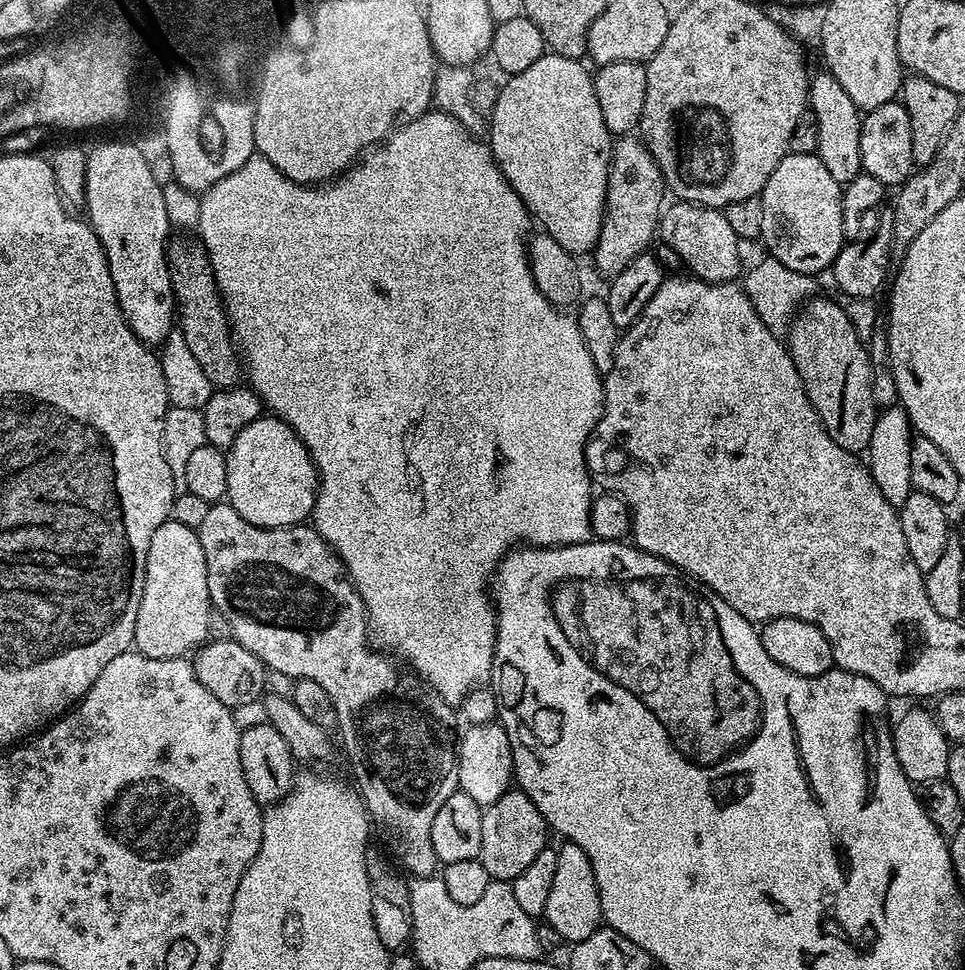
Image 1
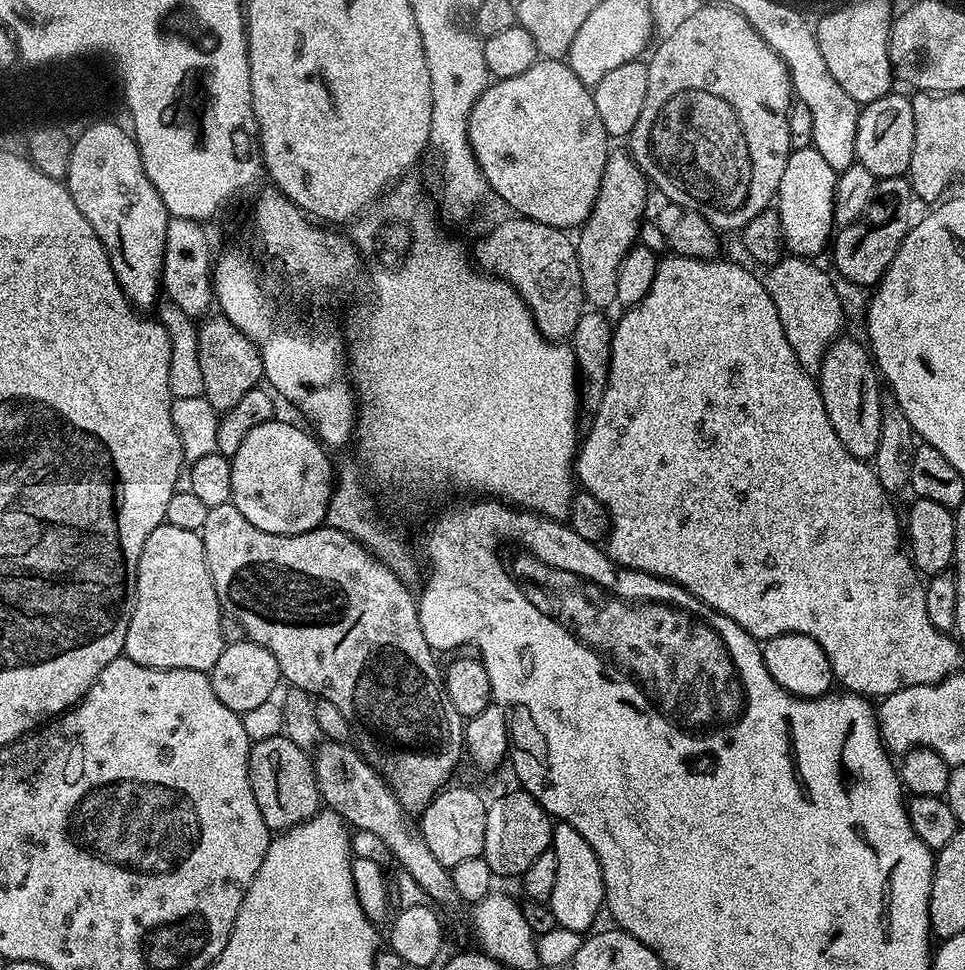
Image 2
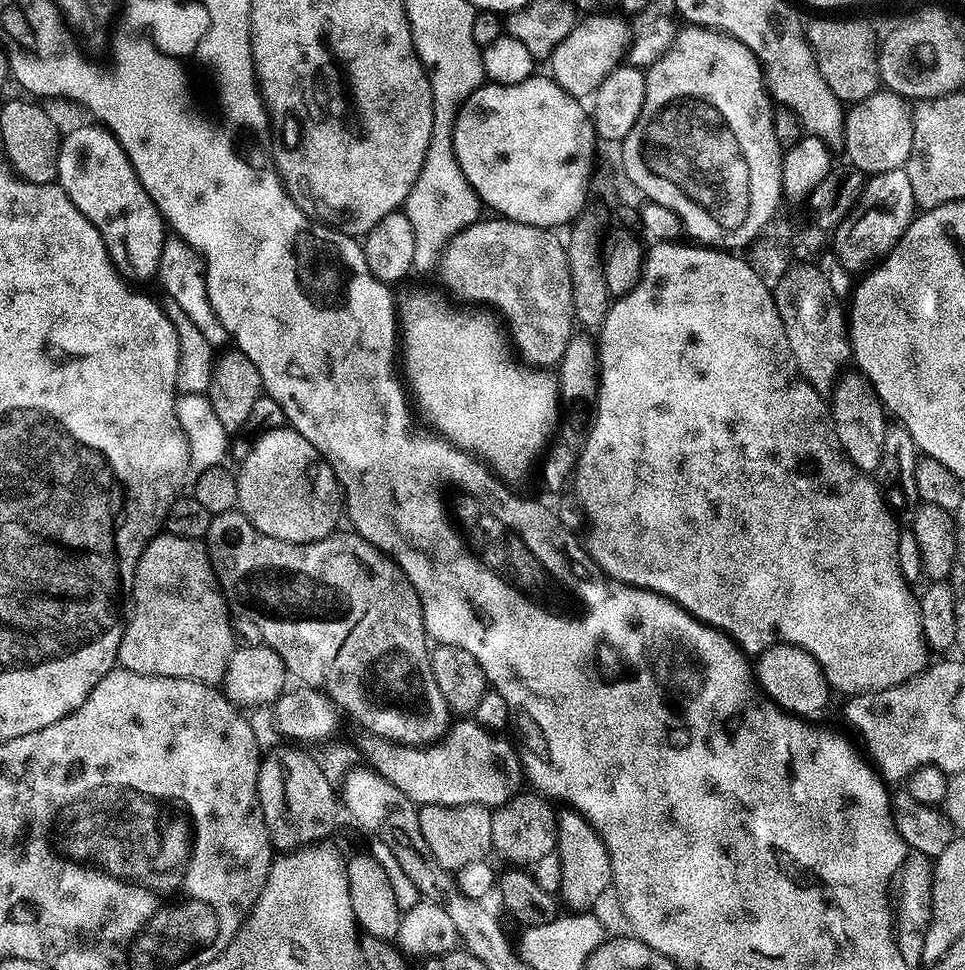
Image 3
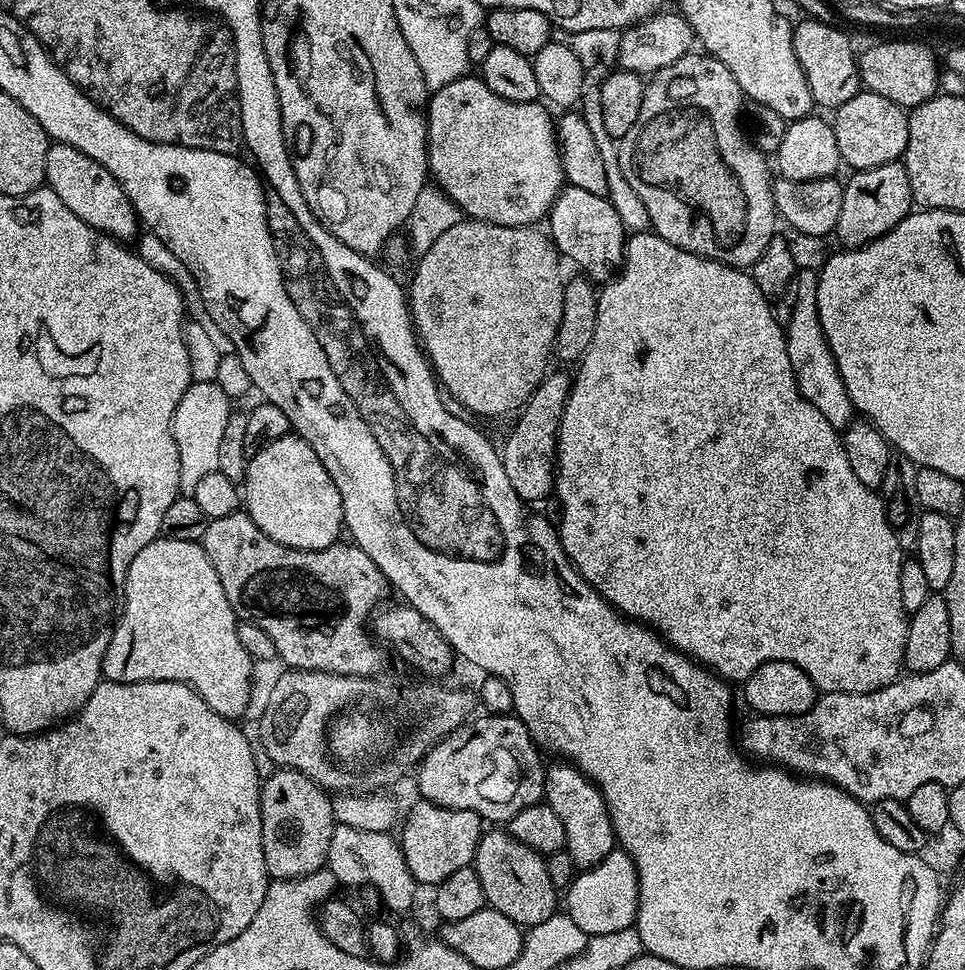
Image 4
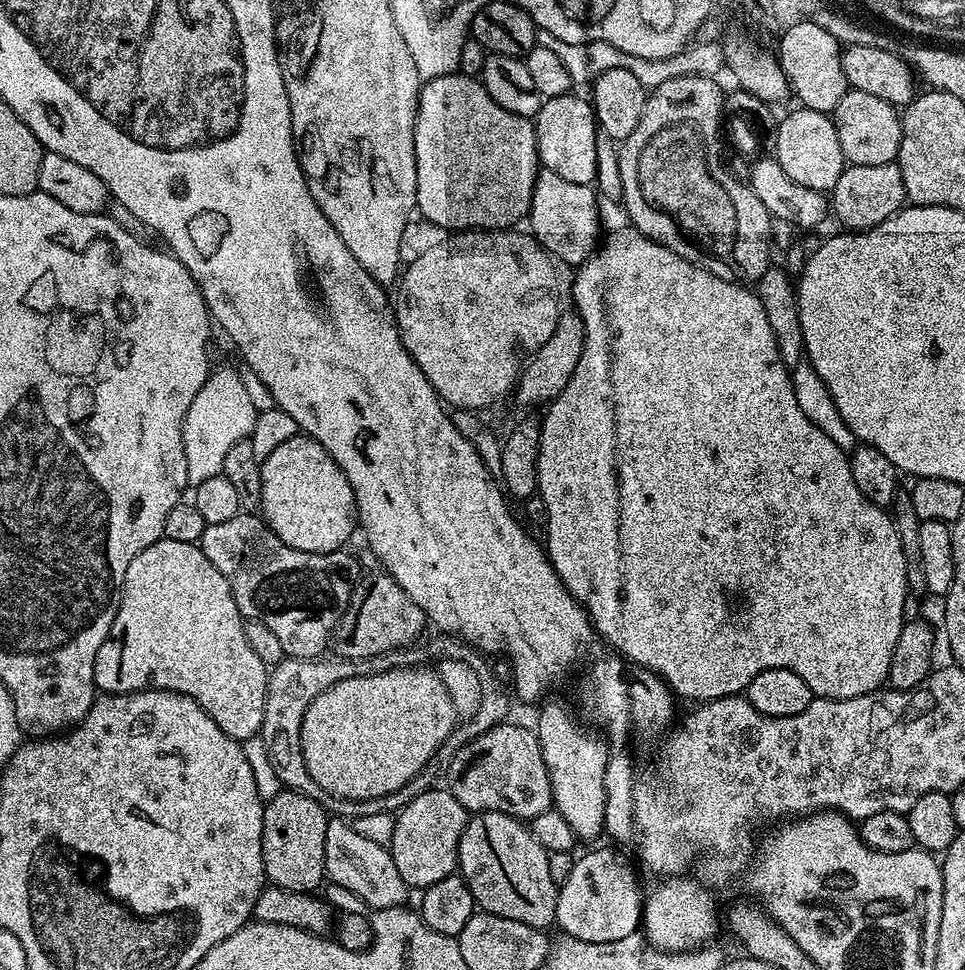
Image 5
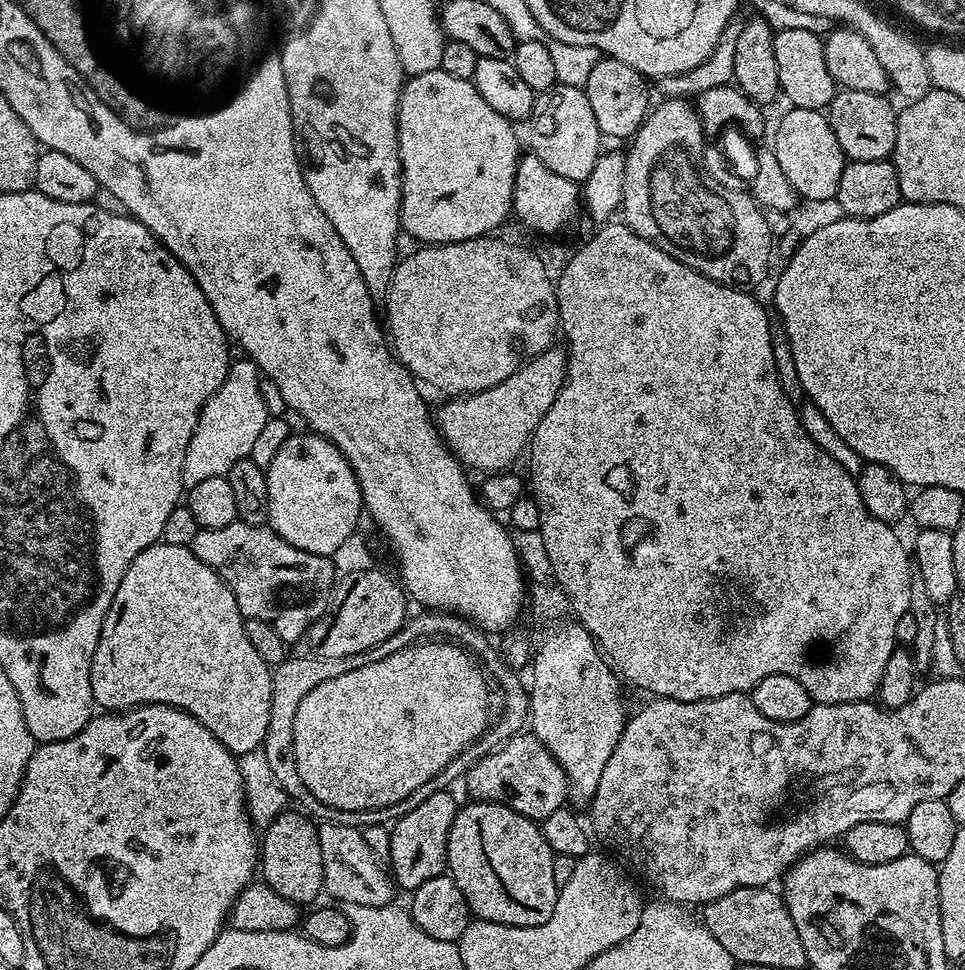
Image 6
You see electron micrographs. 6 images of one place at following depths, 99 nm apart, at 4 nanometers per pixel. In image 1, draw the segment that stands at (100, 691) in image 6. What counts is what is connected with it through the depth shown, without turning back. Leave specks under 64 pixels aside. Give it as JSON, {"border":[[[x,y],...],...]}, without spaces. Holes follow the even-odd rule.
{"border":[[[169,519],[154,530],[150,550],[146,554],[146,574],[142,586],[142,602],[138,602],[138,622],[134,622],[135,651],[146,658],[184,658],[195,653],[208,640],[207,626],[214,611],[206,582],[206,554],[202,554],[200,533],[182,522]]]}

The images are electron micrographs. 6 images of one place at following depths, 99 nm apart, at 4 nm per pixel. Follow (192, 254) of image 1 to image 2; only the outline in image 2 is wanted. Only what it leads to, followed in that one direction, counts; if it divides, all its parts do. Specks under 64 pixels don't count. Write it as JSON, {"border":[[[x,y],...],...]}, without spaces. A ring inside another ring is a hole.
{"border":[[[222,314],[209,315],[198,328],[198,362],[202,369],[203,396],[218,414],[238,406],[250,390],[261,387],[264,367],[260,349],[246,334],[242,334]],[[212,316],[212,317],[211,317]],[[209,319],[209,320],[208,320]],[[208,320],[208,321],[207,321]]]}

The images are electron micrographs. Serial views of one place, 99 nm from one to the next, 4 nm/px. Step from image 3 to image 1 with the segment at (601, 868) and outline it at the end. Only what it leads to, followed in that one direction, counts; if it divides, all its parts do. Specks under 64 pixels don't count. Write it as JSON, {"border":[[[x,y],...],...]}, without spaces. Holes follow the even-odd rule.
{"border":[[[567,842],[561,845],[556,848],[558,863],[554,870],[554,883],[550,885],[543,919],[547,927],[553,928],[561,935],[564,942],[575,942],[590,938],[590,934],[594,934],[597,928],[601,927],[600,891],[598,882],[594,882],[594,866],[590,866],[586,850],[582,850],[582,846],[574,846]]]}

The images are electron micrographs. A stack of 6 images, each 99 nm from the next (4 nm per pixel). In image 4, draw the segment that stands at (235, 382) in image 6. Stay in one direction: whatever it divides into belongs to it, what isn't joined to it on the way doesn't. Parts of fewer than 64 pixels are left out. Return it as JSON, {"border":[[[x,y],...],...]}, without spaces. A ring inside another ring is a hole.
{"border":[[[216,380],[189,384],[172,415],[172,433],[178,446],[180,463],[181,496],[192,497],[198,481],[206,478],[206,474],[216,471],[218,466],[218,445],[222,443],[222,434],[234,411],[234,405],[218,385]]]}

